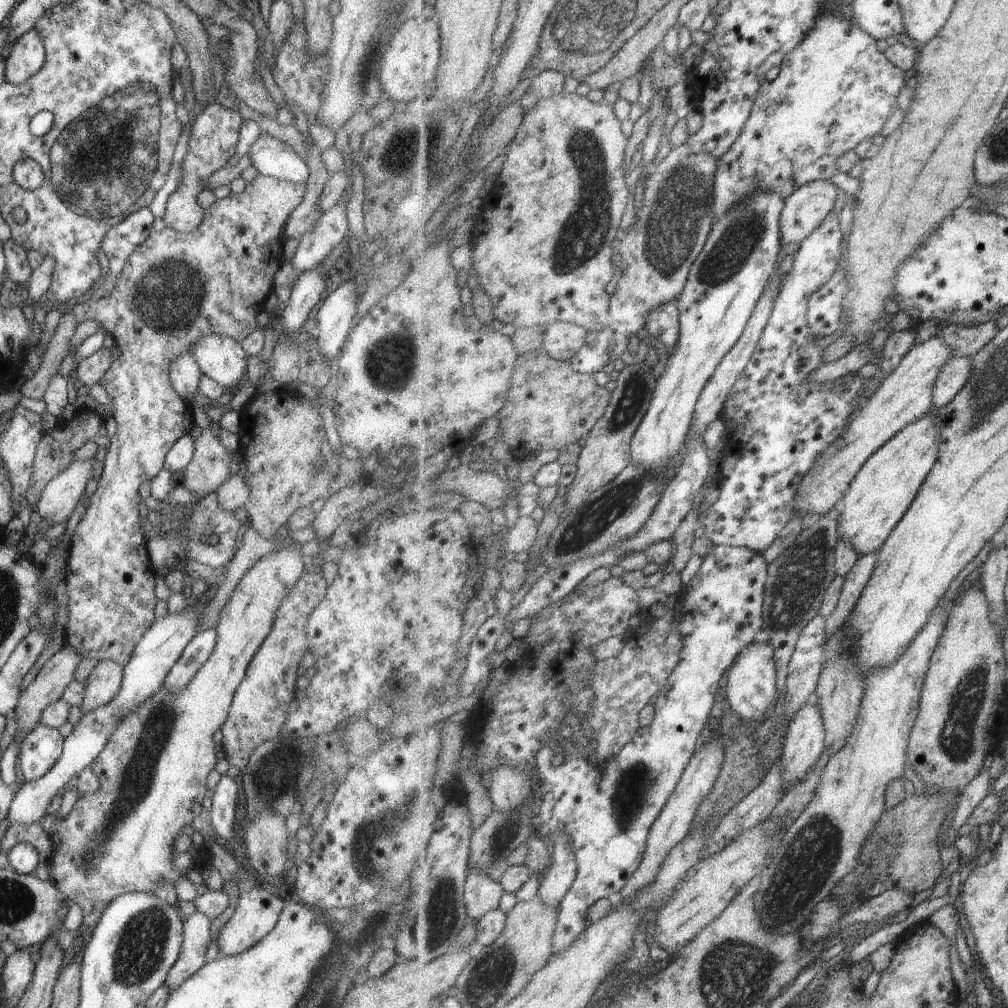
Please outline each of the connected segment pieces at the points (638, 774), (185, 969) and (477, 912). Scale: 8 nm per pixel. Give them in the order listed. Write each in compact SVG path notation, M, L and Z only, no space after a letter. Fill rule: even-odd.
M714 545L710 553L704 557L702 565L684 591L677 595L680 602L683 620L679 622L683 634L683 652L678 668L673 670L666 688L656 700L656 716L649 727L640 726L640 730L615 760L607 766L593 768L589 762L582 761L581 756L575 752L573 746L565 745L567 760L565 764L554 764L547 758L539 760L538 771L543 776L543 804L537 820L537 832L540 837L550 844L555 842L555 832L565 834L577 854L578 876L571 890L561 900L559 924L555 930L555 946L553 954L559 954L592 926L587 920L589 908L604 899L616 900L618 895L639 871L643 858L646 856L648 837L651 828L662 815L662 811L674 795L686 772L687 766L697 752L697 740L705 730L711 710L715 706L719 682L723 674L730 670L731 664L741 655L747 646L756 642L762 636L765 625L765 586L767 583L768 564L763 560L762 554L749 548L737 548Z
M199 912L182 919L179 956L169 968L164 981L170 990L177 988L208 960L212 947L209 927L210 921Z
M469 870L466 881L465 904L467 904L467 914L472 920L477 922L493 910L500 906L501 898L505 890L501 884L487 876L483 870Z

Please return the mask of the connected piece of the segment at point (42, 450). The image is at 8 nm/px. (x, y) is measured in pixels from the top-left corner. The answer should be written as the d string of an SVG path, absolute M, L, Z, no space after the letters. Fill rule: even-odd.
M81 406L75 409L69 421L59 418L55 422L53 432L51 432L50 435L43 434L36 447L31 468L30 488L26 491L26 500L29 505L36 504L45 484L47 484L53 476L57 476L59 472L62 472L69 466L69 462L72 462L74 452L87 441L91 441L97 436L98 429L103 425L103 422L103 418L95 414L93 410Z

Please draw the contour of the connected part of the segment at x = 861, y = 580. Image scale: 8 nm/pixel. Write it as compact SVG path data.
M879 551L872 554L865 554L857 560L857 564L853 566L853 571L849 572L846 577L845 585L843 586L843 593L841 594L841 600L837 604L835 611L827 617L827 641L831 639L831 636L844 626L849 617L852 615L857 602L863 595L865 586L869 584L875 568L879 562Z

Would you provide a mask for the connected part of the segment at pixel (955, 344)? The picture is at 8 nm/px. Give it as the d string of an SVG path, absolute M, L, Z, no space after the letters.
M993 320L972 326L953 323L943 327L939 332L939 335L945 338L945 342L955 352L955 357L973 357L981 348L985 348L997 334L999 330L995 328Z

